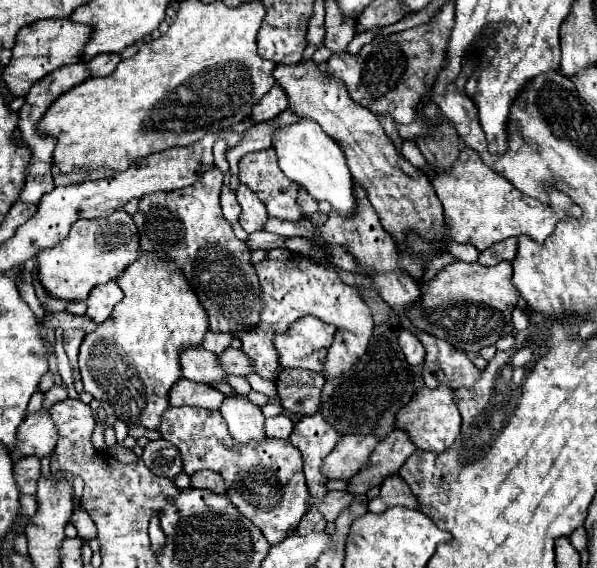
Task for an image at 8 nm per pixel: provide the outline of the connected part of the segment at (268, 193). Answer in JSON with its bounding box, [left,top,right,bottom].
[240,149,302,219]

